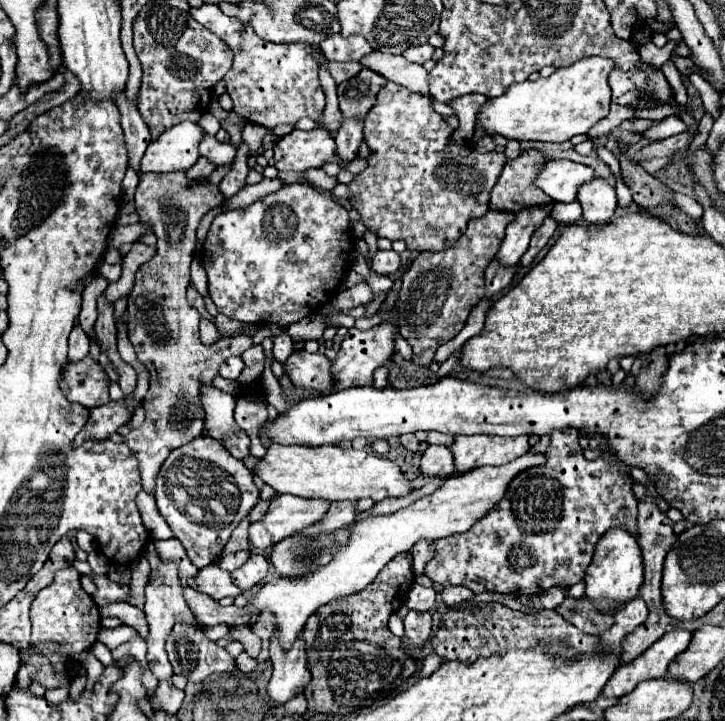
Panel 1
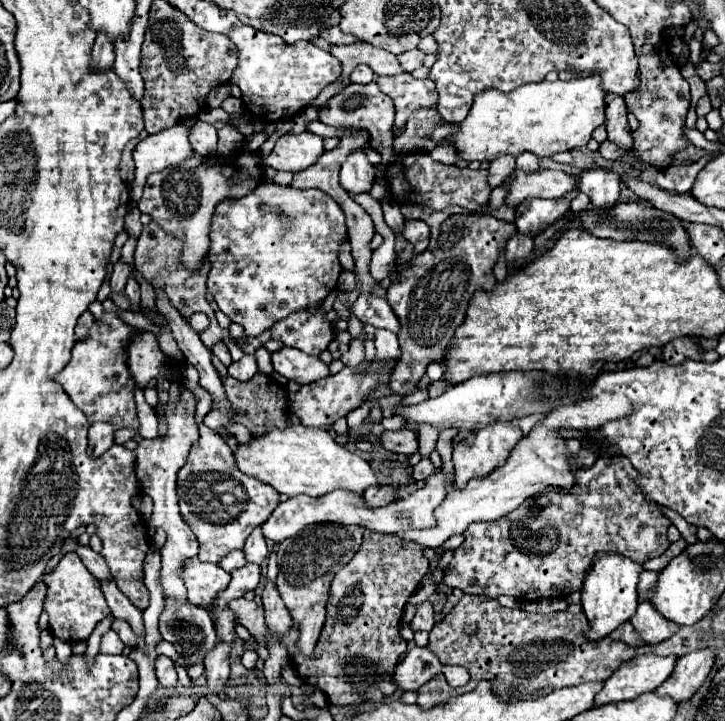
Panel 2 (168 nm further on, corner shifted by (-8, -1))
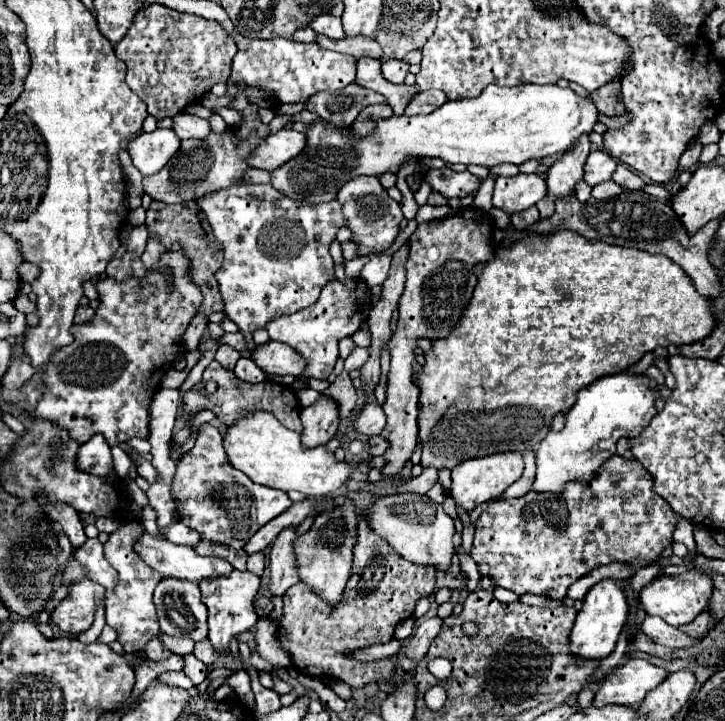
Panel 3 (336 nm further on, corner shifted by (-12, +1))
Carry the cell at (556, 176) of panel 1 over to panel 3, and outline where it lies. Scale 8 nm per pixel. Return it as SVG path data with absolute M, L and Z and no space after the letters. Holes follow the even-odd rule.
M518 173L514 177L496 177L492 205L498 207L498 209L504 209L508 215L512 215L516 211L524 211L524 209L536 205L544 195L546 195L546 181L540 175L524 175L524 173Z

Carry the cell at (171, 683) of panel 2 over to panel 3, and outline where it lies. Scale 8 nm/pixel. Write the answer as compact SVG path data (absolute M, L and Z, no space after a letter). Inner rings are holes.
M156 635L156 639L154 639L152 643L148 643L148 645L144 647L144 653L146 653L146 657L150 657L150 659L154 659L154 661L168 659L168 657L172 655L172 651L168 651L168 649L162 645L162 641L160 641L158 635Z

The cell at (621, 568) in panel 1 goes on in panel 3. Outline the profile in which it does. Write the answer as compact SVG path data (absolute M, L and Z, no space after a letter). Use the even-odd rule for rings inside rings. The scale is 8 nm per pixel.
M604 579L602 583L596 583L584 597L582 609L574 621L572 633L570 633L570 649L580 659L604 659L608 657L618 641L618 635L626 623L628 617L628 603L626 595L620 589L620 583L614 579Z

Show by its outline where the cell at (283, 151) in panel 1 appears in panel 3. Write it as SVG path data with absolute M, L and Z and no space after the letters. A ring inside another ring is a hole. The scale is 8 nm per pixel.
M280 129L278 133L264 137L264 141L250 153L246 161L250 167L272 171L296 157L304 149L304 145L304 133L298 133L294 129Z

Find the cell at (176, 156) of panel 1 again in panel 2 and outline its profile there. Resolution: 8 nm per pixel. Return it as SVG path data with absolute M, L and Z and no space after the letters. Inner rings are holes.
M176 125L170 129L164 129L156 135L148 135L142 139L132 157L136 163L136 177L132 181L132 199L138 201L142 195L142 187L146 183L146 177L156 171L164 171L170 165L182 163L184 159L190 159L194 155L192 145L188 143L188 131L186 125Z

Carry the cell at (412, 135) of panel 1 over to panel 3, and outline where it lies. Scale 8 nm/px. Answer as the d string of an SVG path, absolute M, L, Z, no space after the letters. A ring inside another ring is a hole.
M448 167L428 171L426 179L432 185L432 189L438 191L440 195L444 195L446 199L466 197L470 193L476 193L478 187L480 187L480 181L478 181L476 175L472 175L468 171L456 173L452 169L448 169Z

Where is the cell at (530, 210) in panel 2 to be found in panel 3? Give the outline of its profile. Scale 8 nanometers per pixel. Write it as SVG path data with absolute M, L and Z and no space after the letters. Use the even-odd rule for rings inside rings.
M580 137L580 141L576 141L576 145L572 145L572 149L568 149L548 171L546 183L548 183L548 193L558 197L568 197L570 193L574 193L576 183L582 179L584 175L584 165L586 165L586 157L592 151L590 147L590 139L588 137Z

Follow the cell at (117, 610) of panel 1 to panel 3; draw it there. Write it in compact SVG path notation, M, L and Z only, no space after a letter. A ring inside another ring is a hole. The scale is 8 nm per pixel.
M184 655L184 661L186 661L186 665L184 665L184 673L192 679L194 687L198 687L198 685L206 679L206 675L208 675L208 667L206 667L202 661L198 661L194 655Z

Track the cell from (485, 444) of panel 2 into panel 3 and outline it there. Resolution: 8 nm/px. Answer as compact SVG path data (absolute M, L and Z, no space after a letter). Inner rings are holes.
M498 453L490 457L480 457L480 459L470 459L452 469L452 485L450 485L450 495L454 497L456 505L466 509L468 513L476 509L480 503L494 501L498 499L516 479L520 479L524 471L524 461L522 453Z

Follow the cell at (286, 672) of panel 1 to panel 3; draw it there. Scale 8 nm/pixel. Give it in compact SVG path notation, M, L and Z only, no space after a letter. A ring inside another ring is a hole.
M344 501L342 507L320 513L312 527L296 539L296 557L298 557L298 573L304 583L308 583L328 605L336 605L342 597L346 581L352 569L352 549L356 545L356 507L352 501Z

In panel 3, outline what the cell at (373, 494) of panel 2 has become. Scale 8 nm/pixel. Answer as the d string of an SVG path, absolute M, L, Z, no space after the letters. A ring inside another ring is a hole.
M424 469L420 477L414 477L412 481L408 481L406 485L400 487L400 493L408 493L408 491L414 491L414 493L420 493L424 495L428 489L434 487L434 483L438 481L438 471L436 469Z

